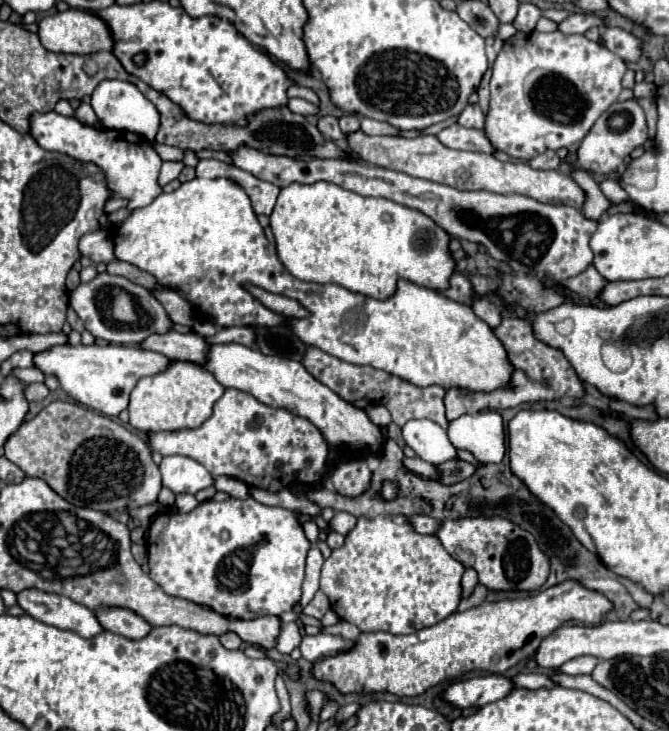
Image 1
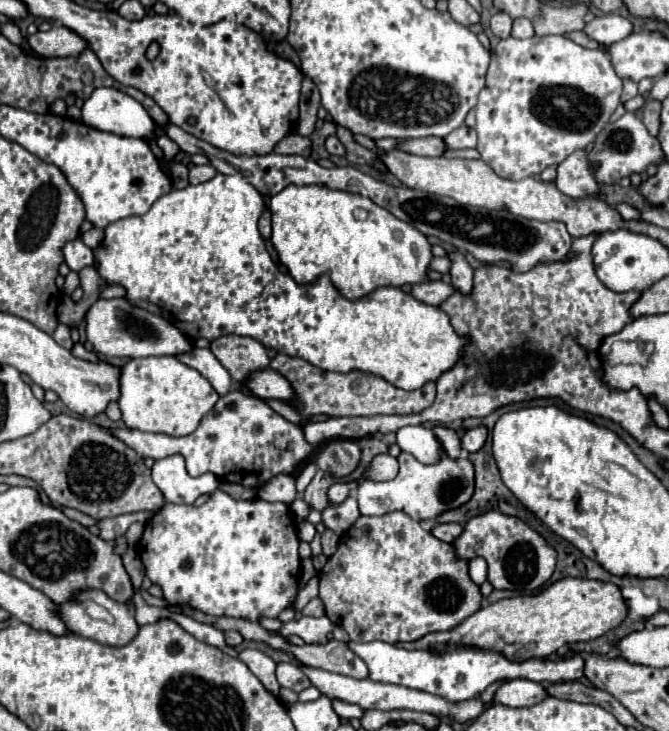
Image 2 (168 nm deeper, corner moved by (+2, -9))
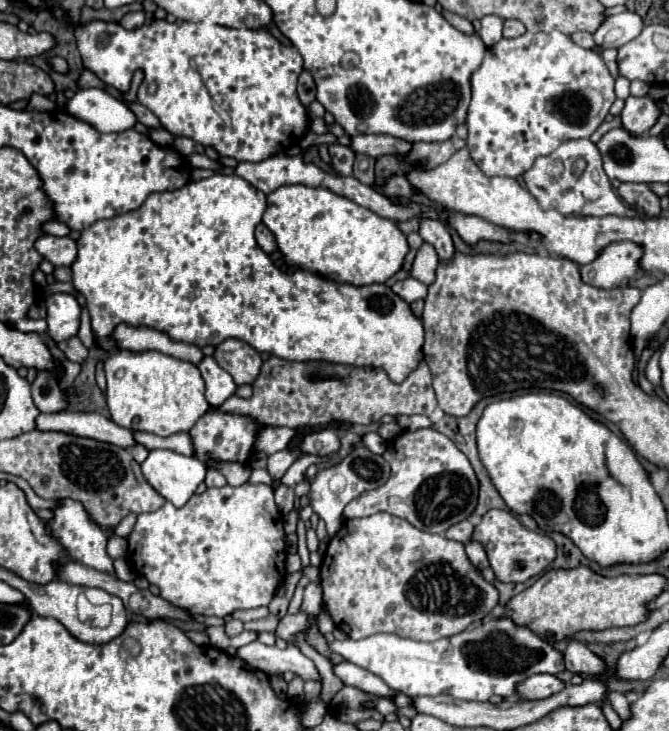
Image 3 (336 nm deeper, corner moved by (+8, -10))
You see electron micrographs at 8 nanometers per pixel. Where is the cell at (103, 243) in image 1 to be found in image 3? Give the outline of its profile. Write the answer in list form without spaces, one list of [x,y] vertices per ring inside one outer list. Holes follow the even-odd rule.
[[[44,234],[38,238],[38,242],[34,246],[54,266],[72,266],[76,262],[78,248],[76,248],[76,242],[68,236],[56,238],[56,236]]]

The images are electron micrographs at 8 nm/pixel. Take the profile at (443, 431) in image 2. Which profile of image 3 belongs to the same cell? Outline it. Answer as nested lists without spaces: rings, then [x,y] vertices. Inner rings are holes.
[[[398,416],[398,424],[404,428],[404,430],[420,430],[420,428],[432,428],[432,420],[428,416]]]

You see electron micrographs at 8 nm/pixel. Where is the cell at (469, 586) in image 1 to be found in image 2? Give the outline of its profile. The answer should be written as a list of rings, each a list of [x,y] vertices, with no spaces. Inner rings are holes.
[[[474,557],[470,561],[470,577],[476,585],[482,585],[486,581],[486,575],[488,575],[488,567],[486,567],[486,561],[482,557]]]

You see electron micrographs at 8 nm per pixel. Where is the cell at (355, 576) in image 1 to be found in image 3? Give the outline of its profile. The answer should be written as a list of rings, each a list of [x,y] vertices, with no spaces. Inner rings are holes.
[[[388,512],[342,524],[324,552],[320,586],[324,610],[354,640],[386,632],[430,642],[484,620],[498,604],[498,590],[470,566],[462,542],[422,532]]]

